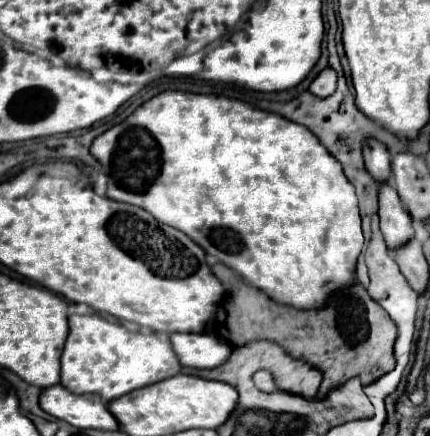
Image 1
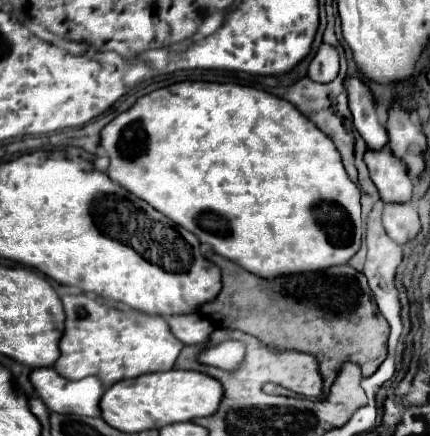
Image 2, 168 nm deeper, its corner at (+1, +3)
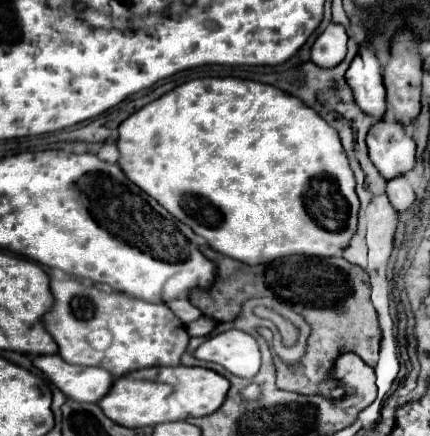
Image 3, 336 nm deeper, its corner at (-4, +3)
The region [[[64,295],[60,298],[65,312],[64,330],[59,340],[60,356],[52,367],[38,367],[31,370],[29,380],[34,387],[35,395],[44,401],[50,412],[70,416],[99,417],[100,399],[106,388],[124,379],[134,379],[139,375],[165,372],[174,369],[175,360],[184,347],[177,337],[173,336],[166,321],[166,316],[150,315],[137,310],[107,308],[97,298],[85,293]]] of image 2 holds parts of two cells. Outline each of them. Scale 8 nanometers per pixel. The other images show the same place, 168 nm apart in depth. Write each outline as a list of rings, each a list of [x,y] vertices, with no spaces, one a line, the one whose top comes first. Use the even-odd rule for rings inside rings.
[[[85,293],[64,295],[60,298],[65,312],[64,330],[59,340],[60,356],[53,369],[72,381],[96,376],[104,388],[139,375],[174,369],[175,360],[184,347],[173,336],[166,316],[150,315],[137,310],[107,308],[97,298]]]
[[[52,367],[31,370],[29,380],[35,395],[44,401],[50,412],[70,416],[99,417],[100,399],[106,388],[99,377],[89,376],[72,381]]]

